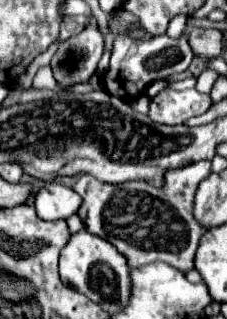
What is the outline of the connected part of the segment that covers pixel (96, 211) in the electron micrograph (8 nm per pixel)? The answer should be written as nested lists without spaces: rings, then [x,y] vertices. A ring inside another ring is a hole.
[[[201,160],[177,170],[165,172],[163,186],[153,186],[151,182],[125,182],[107,184],[97,182],[97,178],[85,174],[73,186],[73,190],[83,198],[79,216],[91,234],[97,234],[111,242],[127,260],[131,268],[139,268],[151,262],[167,262],[179,272],[189,272],[195,268],[193,258],[201,236],[207,232],[193,218],[193,198],[201,180],[211,174],[211,162]],[[149,206],[149,210],[141,210]]]

